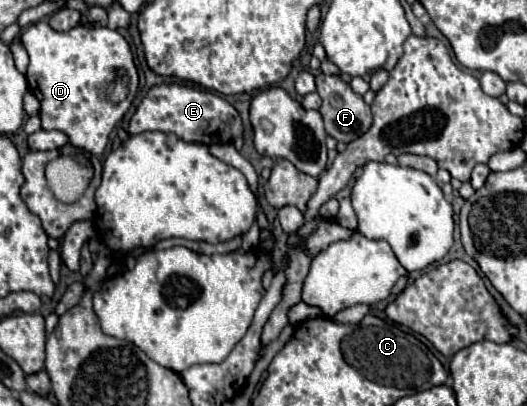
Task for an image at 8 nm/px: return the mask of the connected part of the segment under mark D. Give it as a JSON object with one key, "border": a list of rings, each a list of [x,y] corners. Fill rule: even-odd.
{"border":[[[47,20],[29,24],[23,30],[21,40],[31,58],[25,76],[29,90],[41,102],[39,116],[43,130],[61,130],[69,136],[73,146],[103,156],[109,134],[129,110],[139,84],[127,40],[111,28],[75,26],[69,32],[57,32]],[[125,76],[129,78],[127,98],[121,102],[107,100],[107,84]]]}

